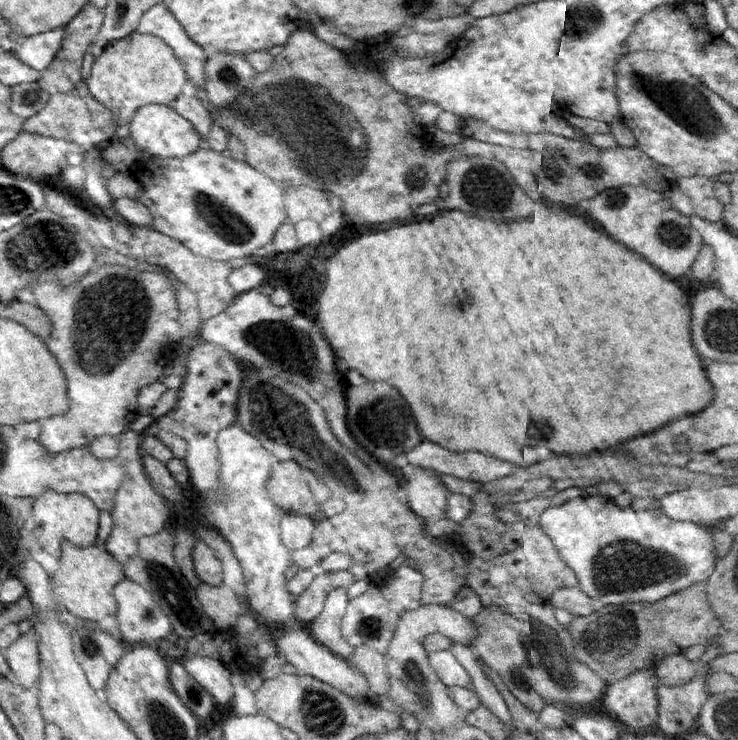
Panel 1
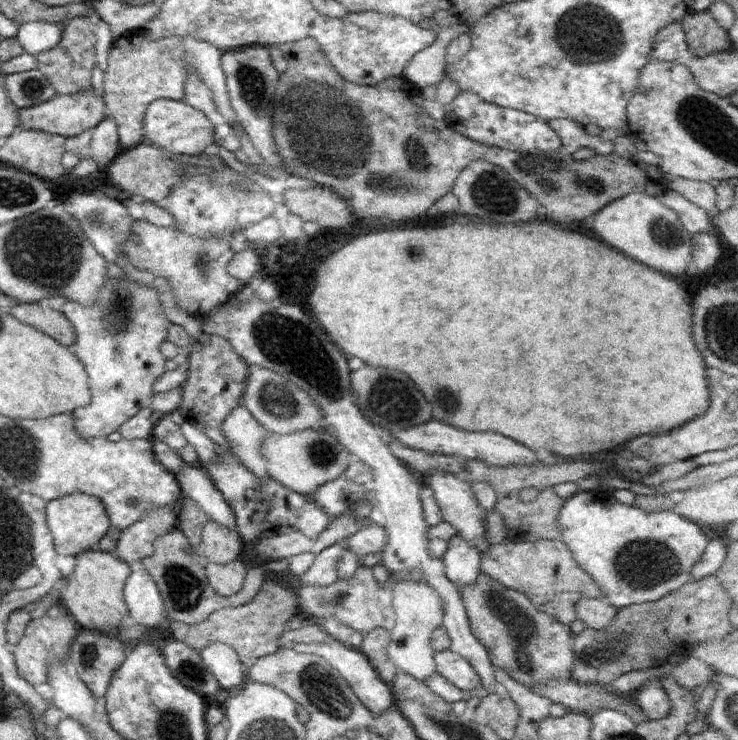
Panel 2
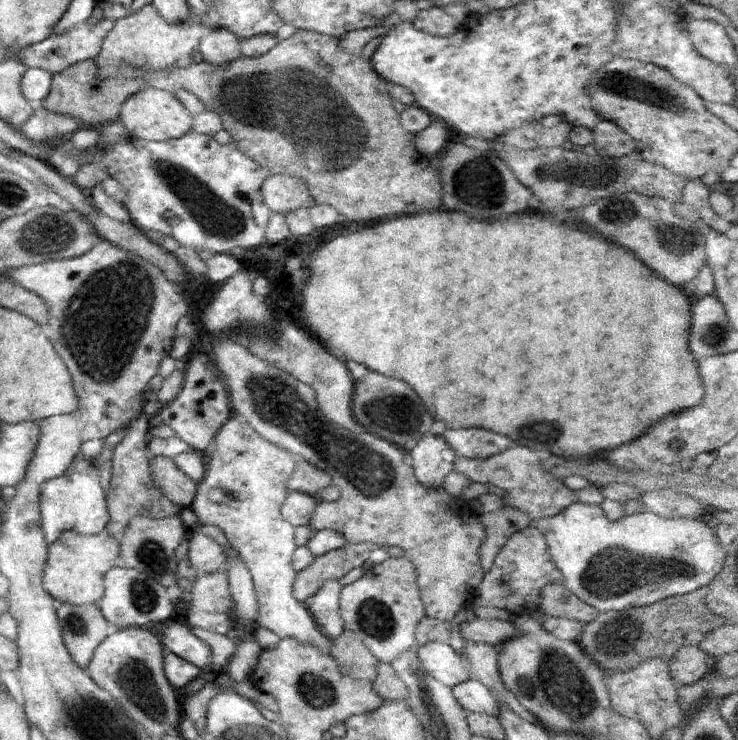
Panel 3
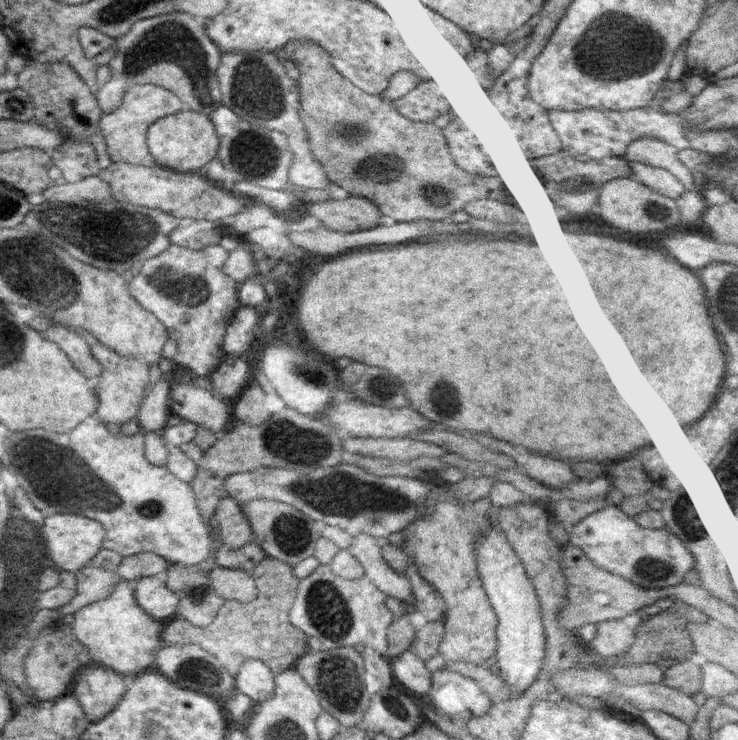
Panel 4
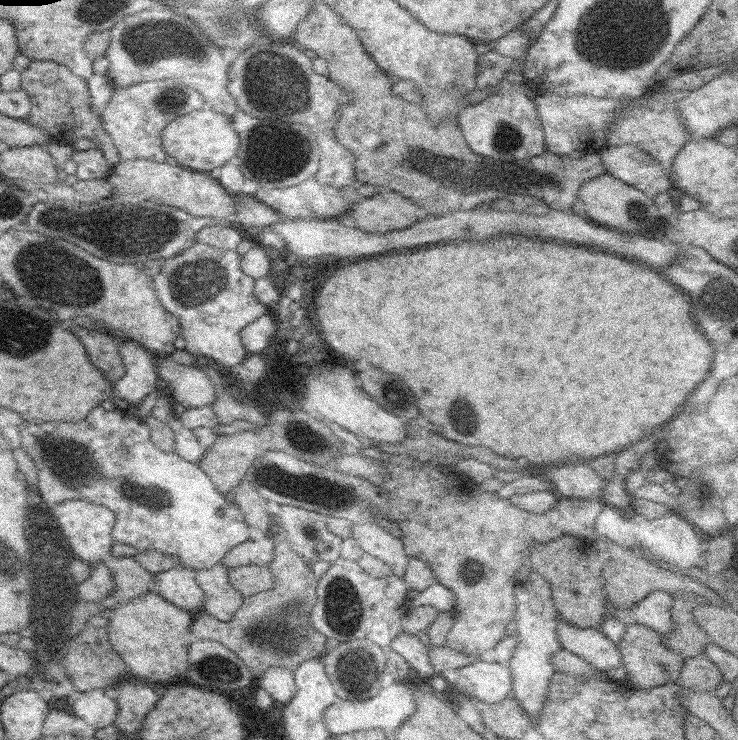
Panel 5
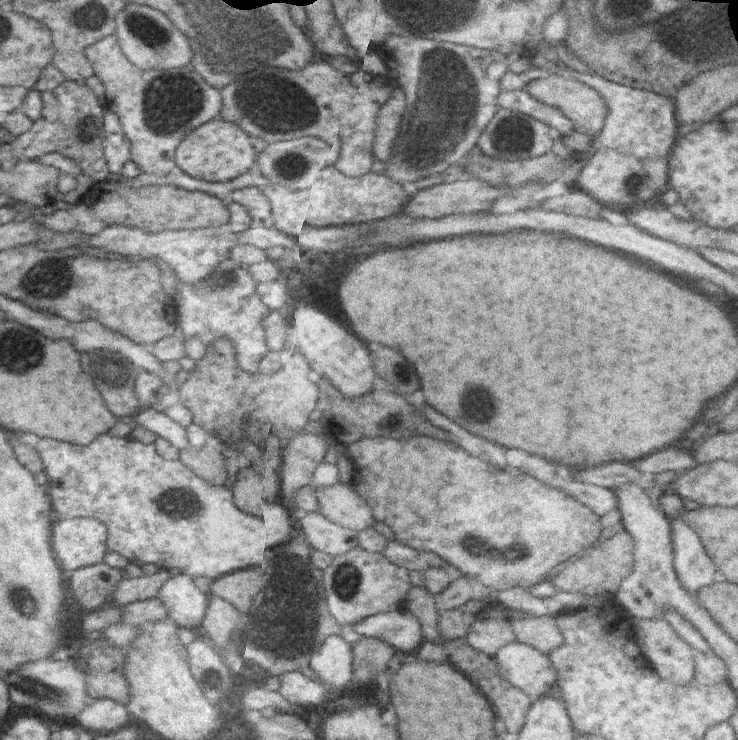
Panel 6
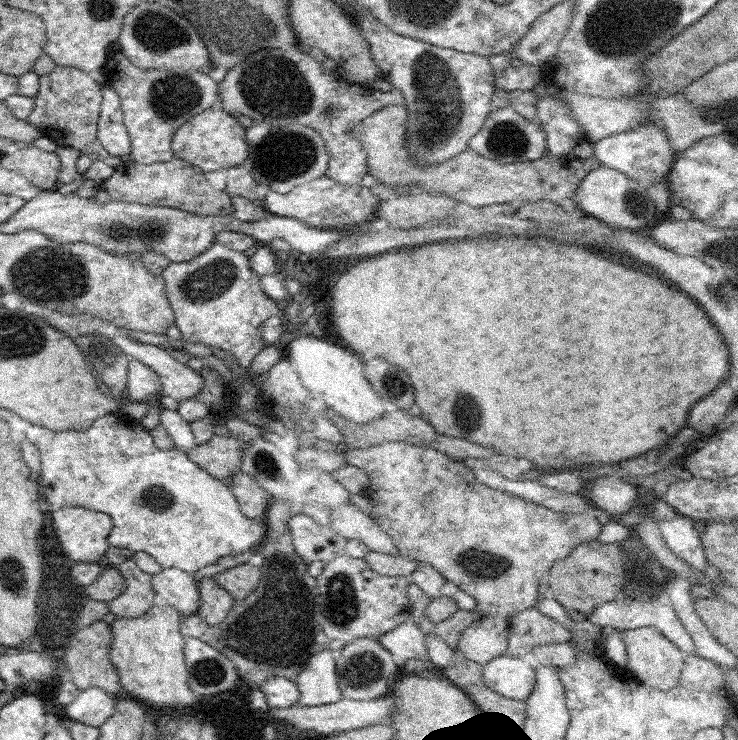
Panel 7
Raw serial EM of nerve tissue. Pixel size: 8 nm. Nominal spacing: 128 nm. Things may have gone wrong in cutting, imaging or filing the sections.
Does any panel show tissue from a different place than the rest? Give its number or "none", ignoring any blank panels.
none

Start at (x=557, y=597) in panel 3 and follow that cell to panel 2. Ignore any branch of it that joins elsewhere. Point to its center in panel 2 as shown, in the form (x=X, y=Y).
(x=596, y=614)

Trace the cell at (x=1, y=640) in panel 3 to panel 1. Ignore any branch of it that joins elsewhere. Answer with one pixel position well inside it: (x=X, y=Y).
(x=24, y=658)

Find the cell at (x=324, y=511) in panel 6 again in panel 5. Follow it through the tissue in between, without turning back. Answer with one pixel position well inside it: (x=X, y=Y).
(x=372, y=538)

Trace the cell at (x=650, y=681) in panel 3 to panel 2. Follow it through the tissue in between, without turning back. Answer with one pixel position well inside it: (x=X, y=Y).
(x=655, y=703)

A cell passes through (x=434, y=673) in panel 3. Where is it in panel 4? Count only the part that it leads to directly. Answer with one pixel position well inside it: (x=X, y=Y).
(x=457, y=697)

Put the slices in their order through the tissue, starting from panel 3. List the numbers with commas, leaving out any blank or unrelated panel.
3, 1, 2, 4, 5, 7, 6

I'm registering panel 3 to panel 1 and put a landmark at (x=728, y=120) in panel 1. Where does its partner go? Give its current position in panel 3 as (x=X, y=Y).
(x=729, y=128)

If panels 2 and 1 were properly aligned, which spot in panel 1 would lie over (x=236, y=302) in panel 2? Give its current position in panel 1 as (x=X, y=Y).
(x=248, y=311)

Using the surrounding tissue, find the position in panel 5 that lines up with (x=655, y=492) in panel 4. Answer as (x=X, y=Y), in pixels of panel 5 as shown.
(x=660, y=475)

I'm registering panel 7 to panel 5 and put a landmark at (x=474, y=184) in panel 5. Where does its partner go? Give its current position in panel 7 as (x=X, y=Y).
(x=477, y=182)

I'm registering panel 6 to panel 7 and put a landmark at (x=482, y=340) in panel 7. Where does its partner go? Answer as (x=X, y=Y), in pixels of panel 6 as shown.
(x=484, y=331)

